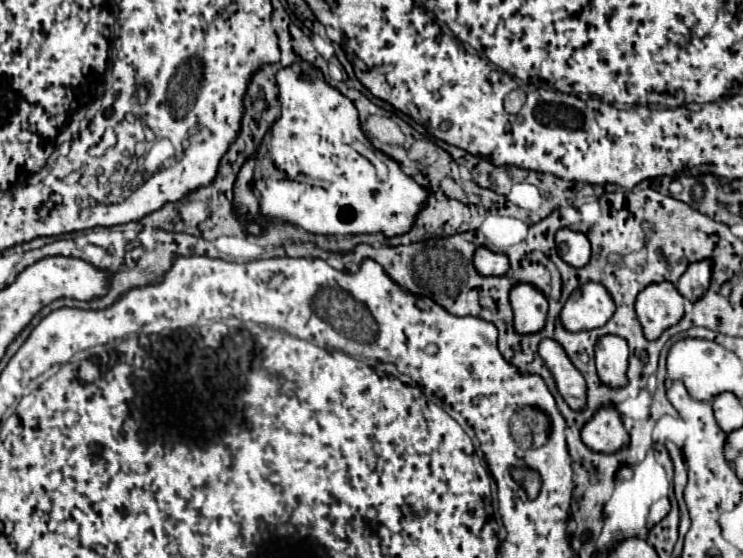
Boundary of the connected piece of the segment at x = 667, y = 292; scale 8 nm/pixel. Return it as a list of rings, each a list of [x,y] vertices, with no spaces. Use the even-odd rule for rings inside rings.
[[[652,283],[636,297],[636,315],[642,323],[646,339],[658,339],[664,329],[676,325],[684,315],[684,297],[678,293],[678,289],[672,283]]]

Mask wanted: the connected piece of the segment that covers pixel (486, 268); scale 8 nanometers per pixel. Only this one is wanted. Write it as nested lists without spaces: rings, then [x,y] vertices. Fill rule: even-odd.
[[[478,247],[474,253],[474,265],[482,275],[504,275],[508,271],[508,257],[492,253],[486,247]]]

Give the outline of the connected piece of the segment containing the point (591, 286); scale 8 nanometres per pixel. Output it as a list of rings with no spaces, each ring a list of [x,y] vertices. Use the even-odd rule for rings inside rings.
[[[588,281],[570,295],[560,319],[568,331],[590,331],[602,327],[612,317],[614,309],[614,299],[606,287],[596,281]]]

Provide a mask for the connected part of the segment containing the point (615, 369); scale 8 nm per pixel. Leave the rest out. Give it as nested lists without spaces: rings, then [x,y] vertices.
[[[604,335],[596,347],[596,369],[598,377],[610,387],[626,385],[628,369],[628,343],[618,335]]]

